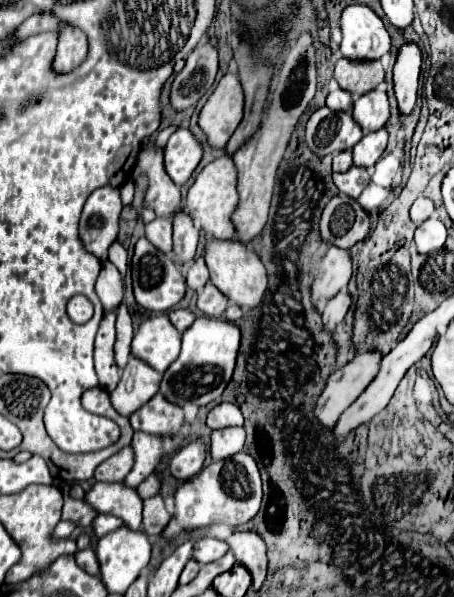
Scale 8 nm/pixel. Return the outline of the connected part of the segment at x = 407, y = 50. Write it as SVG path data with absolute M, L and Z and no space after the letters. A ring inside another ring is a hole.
M404 44L394 64L394 92L398 98L400 116L410 116L418 98L420 76L420 48L416 44Z

